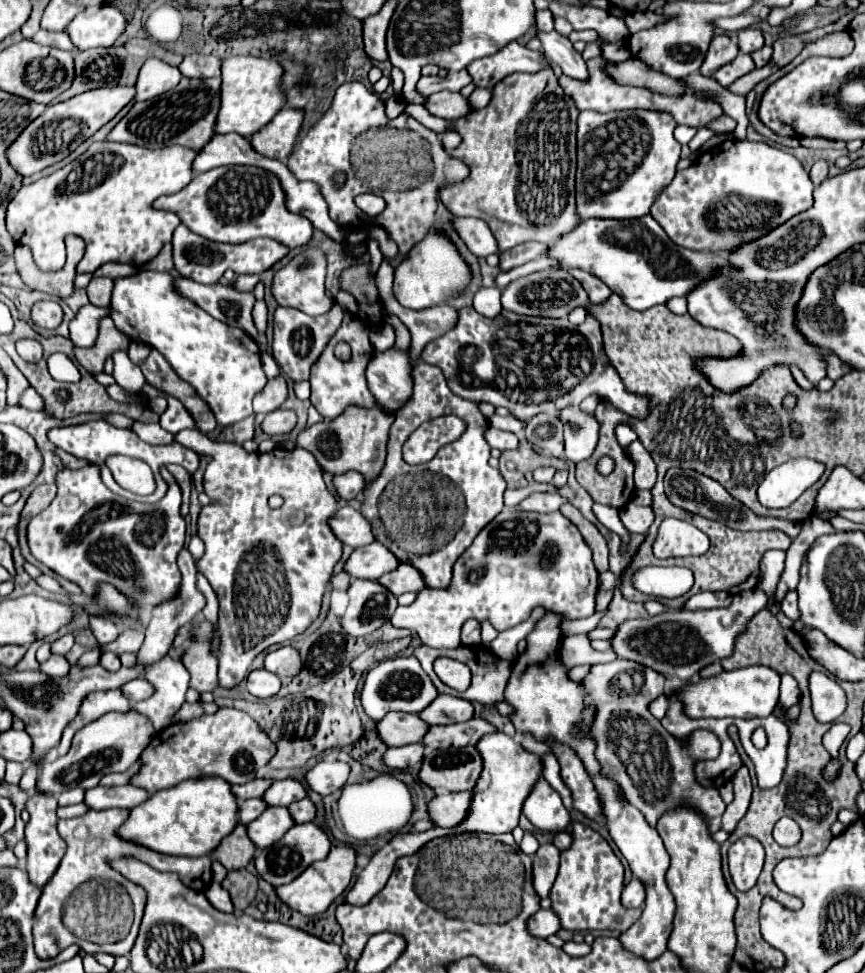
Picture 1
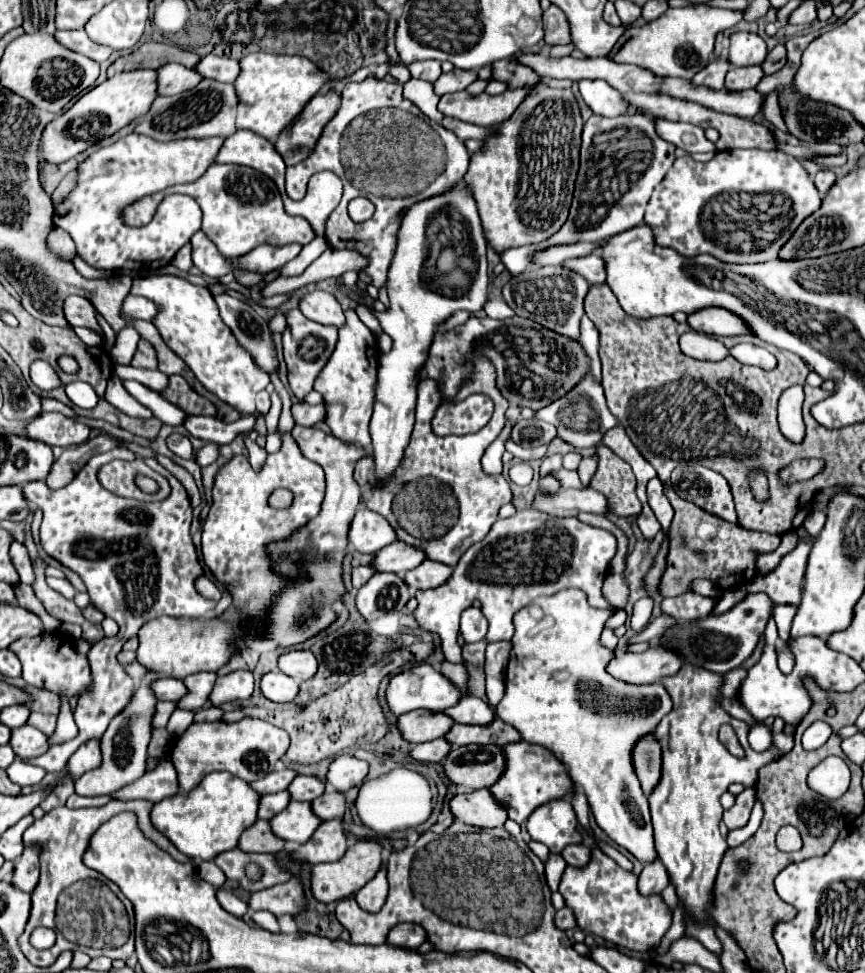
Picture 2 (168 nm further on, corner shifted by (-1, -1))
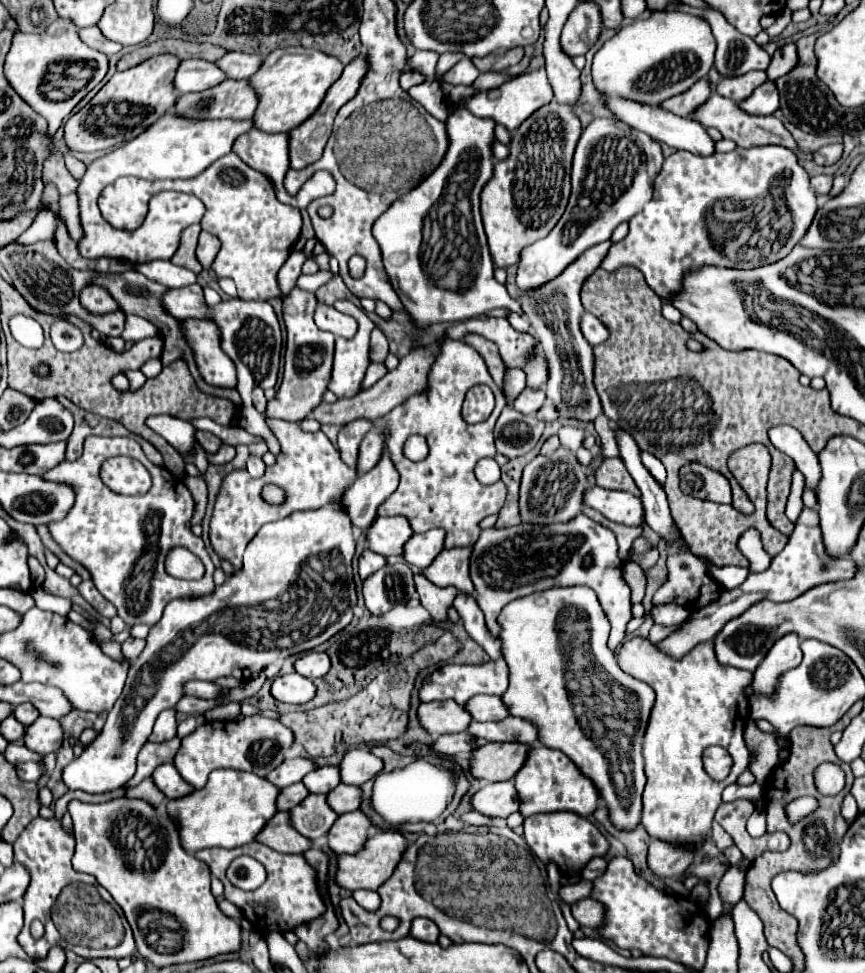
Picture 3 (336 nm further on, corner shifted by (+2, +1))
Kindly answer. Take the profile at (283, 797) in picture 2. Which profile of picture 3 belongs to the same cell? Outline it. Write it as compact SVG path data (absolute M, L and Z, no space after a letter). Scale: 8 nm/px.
M302 783L288 785L286 789L280 789L276 797L276 809L278 811L290 811L294 805L298 805L308 795L308 789Z

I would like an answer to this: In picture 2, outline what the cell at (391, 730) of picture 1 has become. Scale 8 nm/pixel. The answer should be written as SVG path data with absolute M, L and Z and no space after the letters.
M425 709L409 711L399 717L399 729L409 743L425 743L443 737L453 727L453 723L455 721L449 719L449 715Z

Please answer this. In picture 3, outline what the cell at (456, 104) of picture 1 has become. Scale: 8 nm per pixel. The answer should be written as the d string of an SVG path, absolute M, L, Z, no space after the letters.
M545 67L532 71L528 75L520 75L518 79L506 81L504 85L500 85L498 89L490 89L490 91L482 91L476 93L472 97L464 97L462 101L462 109L468 109L472 115L476 117L484 117L484 119L494 119L496 123L504 125L508 131L514 131L526 117L530 117L530 113L534 113L536 109L540 109L542 105L550 103L550 99L554 97L552 93L552 85L548 81Z

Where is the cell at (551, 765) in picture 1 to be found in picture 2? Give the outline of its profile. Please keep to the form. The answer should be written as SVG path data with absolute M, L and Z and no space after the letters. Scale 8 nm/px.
M593 849L587 867L565 869L559 893L565 897L567 907L575 911L583 931L637 953L649 953L651 947L661 943L663 933L671 927L671 911L665 907L661 895L641 895L637 891L637 875L621 869L601 849Z

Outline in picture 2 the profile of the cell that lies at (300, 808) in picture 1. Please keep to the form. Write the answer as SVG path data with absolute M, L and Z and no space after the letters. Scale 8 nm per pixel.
M339 791L323 793L313 801L313 811L321 819L337 819L345 815L345 795Z

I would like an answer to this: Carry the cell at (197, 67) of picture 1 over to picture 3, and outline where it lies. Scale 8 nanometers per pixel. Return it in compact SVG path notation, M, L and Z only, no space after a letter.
M226 53L218 61L214 61L216 67L220 67L228 79L248 79L250 73L258 71L260 55L250 53Z

